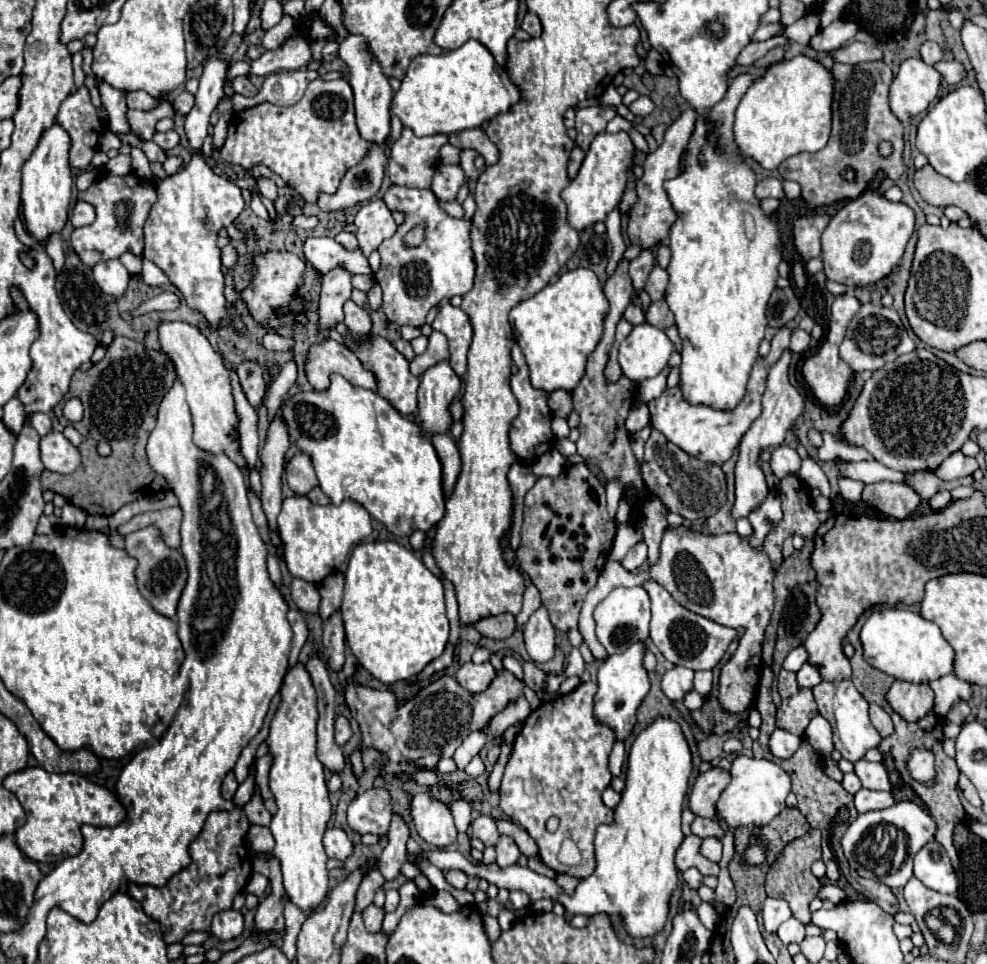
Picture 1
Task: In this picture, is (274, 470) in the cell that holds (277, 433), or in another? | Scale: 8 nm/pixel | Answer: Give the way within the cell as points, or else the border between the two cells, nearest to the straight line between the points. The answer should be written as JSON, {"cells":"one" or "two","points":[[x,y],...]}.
{"cells":"one","points":[[276,452]]}

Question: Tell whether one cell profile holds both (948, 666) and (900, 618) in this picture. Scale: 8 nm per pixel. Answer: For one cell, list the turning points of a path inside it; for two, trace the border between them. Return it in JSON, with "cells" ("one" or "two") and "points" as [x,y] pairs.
{"cells":"one","points":[[898,620]]}

